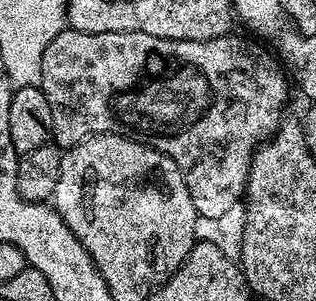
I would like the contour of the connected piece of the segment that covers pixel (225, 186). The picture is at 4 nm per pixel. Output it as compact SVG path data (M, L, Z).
M69 27L63 29L60 35L56 35L56 39L52 39L52 43L48 43L42 60L40 88L44 91L44 95L48 99L48 107L52 111L50 131L53 144L65 151L98 133L118 133L122 137L133 137L134 140L143 141L145 145L150 145L156 151L168 155L168 159L172 159L172 163L176 163L180 175L184 175L188 195L192 195L192 207L196 207L199 217L216 219L227 211L239 208L246 192L246 180L250 174L250 164L256 150L273 137L274 132L278 130L278 126L284 120L282 112L285 111L286 100L290 97L291 82L288 80L287 70L280 64L279 58L265 44L254 39L245 41L242 37L234 36L213 37L207 41L185 41L184 39L160 39L156 35L144 35L143 33L92 35Z

